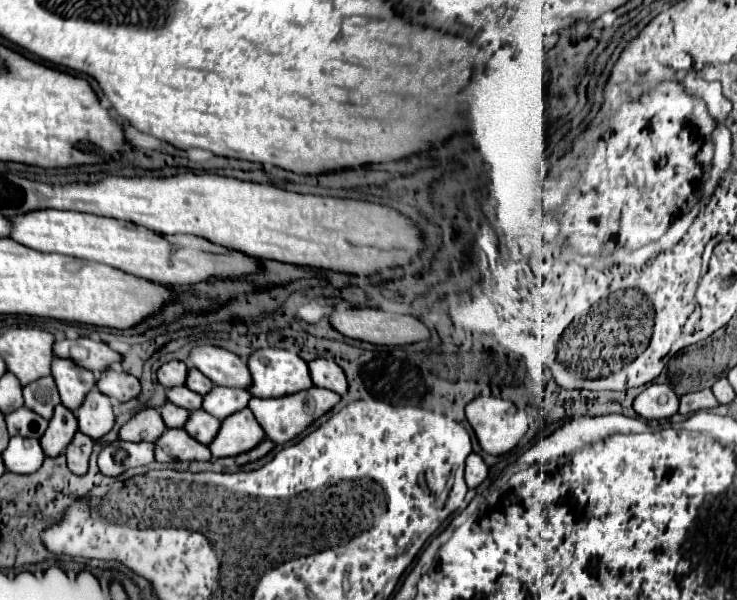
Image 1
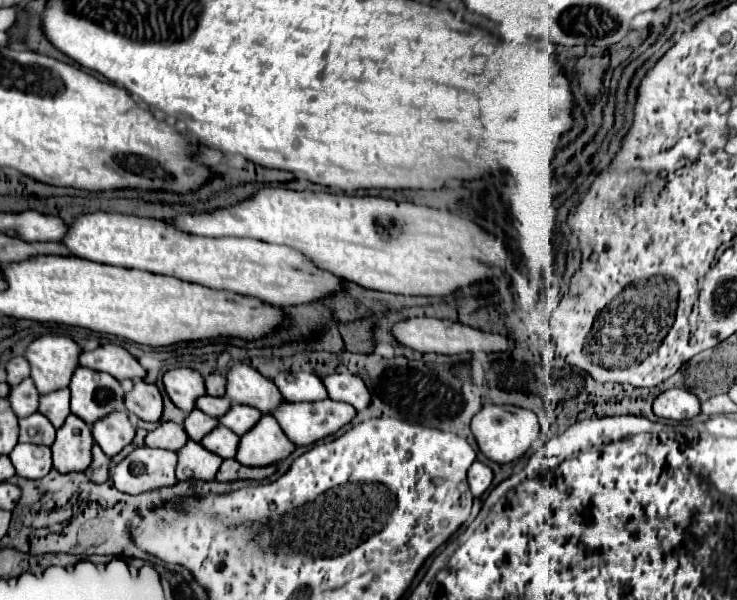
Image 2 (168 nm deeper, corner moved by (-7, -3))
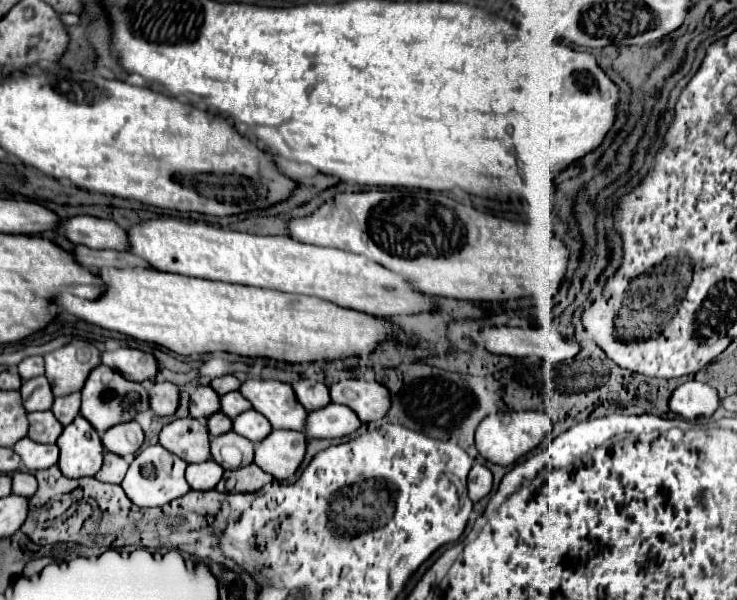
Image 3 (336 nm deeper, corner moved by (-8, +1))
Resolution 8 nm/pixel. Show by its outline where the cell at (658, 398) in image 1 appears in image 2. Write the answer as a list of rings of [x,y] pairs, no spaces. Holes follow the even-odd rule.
[[[672,388],[662,392],[654,400],[654,414],[658,418],[668,418],[668,420],[690,420],[700,414],[700,400],[684,388]]]

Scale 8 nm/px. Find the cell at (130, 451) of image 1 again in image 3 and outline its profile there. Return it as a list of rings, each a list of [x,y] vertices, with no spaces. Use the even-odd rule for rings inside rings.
[[[159,444],[147,446],[131,462],[131,466],[121,482],[121,488],[125,490],[127,498],[137,506],[163,506],[191,490],[183,476],[185,468],[187,468],[187,462],[181,460],[179,456],[167,452],[163,446],[159,446]]]

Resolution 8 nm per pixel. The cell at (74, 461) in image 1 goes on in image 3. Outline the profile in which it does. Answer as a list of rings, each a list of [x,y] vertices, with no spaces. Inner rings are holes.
[[[105,450],[105,460],[101,470],[95,474],[95,478],[99,482],[111,482],[111,484],[121,484],[125,472],[129,468],[129,462],[123,456],[117,456],[113,452]]]

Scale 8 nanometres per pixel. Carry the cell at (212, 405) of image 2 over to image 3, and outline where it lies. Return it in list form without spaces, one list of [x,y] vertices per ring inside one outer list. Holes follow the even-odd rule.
[[[231,392],[231,394],[225,394],[219,398],[219,404],[221,404],[221,412],[229,418],[235,418],[237,414],[249,410],[251,406],[247,404],[247,400],[243,400],[243,396],[239,396],[239,392]]]

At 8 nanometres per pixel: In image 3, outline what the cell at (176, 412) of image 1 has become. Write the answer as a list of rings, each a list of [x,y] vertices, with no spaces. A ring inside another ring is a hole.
[[[215,412],[207,418],[207,430],[211,436],[219,436],[221,432],[229,432],[231,430],[231,418],[223,416],[221,412]]]

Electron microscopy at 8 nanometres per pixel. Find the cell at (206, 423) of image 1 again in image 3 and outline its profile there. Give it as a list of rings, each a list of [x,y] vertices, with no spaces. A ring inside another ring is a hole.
[[[229,430],[211,440],[211,458],[225,470],[253,462],[253,442]]]

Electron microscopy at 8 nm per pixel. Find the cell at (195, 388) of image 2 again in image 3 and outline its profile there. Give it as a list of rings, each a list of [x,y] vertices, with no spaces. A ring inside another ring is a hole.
[[[203,384],[197,386],[197,390],[191,394],[189,400],[189,412],[193,418],[207,418],[219,412],[219,396],[213,392],[211,386]]]

